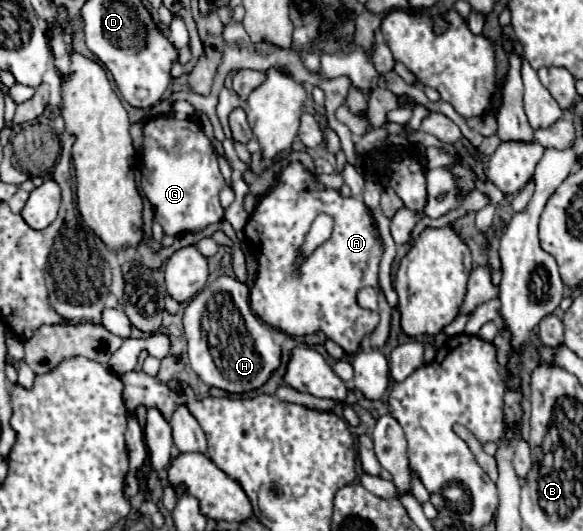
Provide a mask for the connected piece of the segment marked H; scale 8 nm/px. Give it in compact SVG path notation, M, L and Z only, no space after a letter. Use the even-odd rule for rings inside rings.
M220 275L214 283L192 297L184 309L184 331L188 339L188 359L194 373L208 387L226 393L244 395L260 389L282 363L282 347L274 341L272 327L260 321L250 309L248 285L230 275ZM226 317L232 317L232 325L236 325L236 339L226 339ZM244 329L250 337L244 337Z

